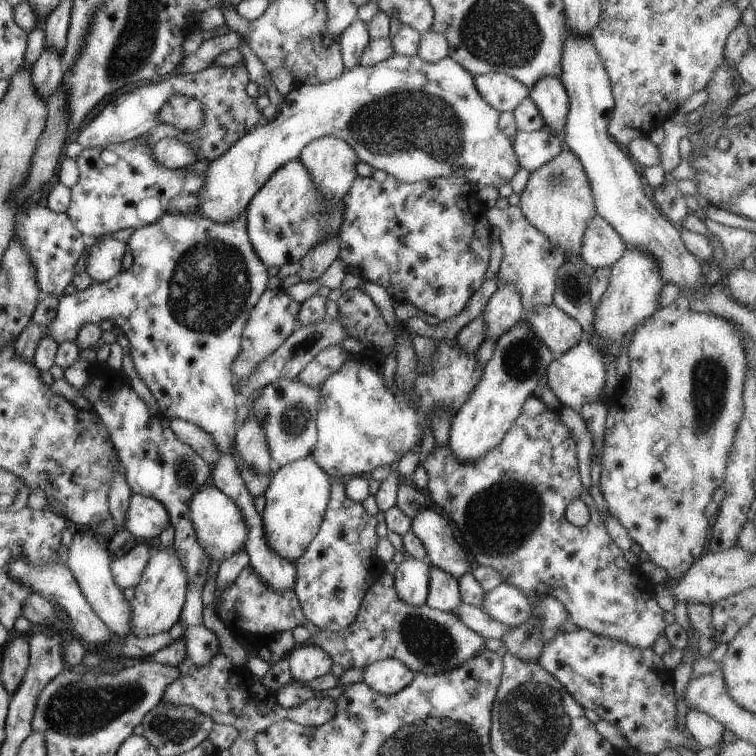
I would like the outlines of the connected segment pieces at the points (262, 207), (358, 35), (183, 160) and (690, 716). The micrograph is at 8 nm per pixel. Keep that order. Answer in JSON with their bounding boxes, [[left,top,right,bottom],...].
[[245,158,343,268],[338,19,370,70],[151,138,197,170],[684,708,724,748]]

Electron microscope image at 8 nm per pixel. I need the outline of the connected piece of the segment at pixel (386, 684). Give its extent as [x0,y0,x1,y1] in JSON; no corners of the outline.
[362,658,416,695]

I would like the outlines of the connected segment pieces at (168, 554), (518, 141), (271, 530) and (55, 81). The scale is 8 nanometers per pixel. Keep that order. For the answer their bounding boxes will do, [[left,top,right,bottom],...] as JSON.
[[129,541,187,638],[511,128,561,172],[261,454,332,562],[31,46,63,102]]

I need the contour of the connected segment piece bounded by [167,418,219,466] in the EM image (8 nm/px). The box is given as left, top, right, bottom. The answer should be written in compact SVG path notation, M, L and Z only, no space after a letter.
M168 418L167 424L183 444L191 447L210 466L215 464L219 454L213 446L213 440L209 434L203 432L198 426L181 419Z

